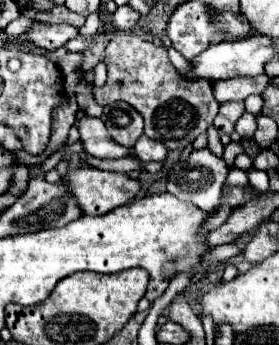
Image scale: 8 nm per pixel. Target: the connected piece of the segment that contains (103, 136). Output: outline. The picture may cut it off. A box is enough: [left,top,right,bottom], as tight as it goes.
[75,116,129,158]

